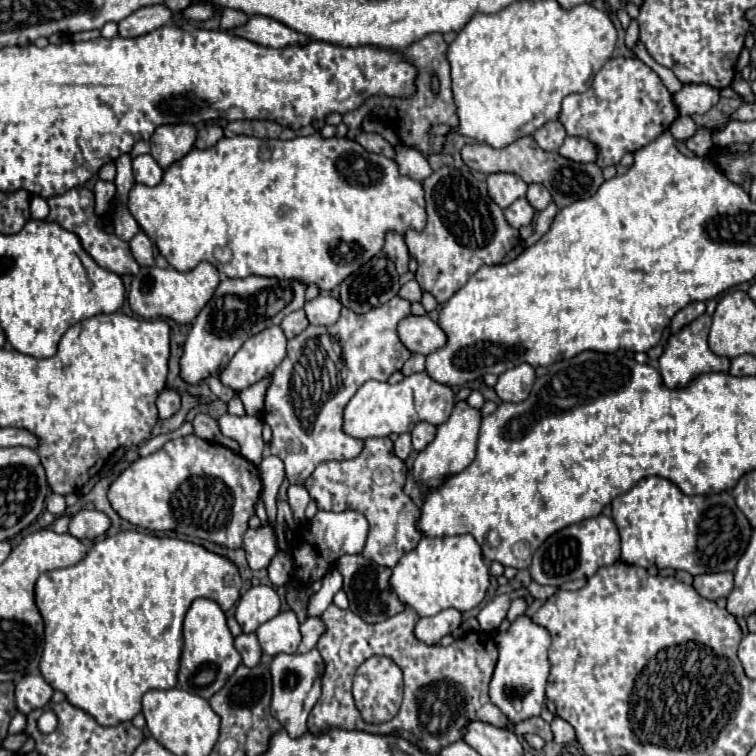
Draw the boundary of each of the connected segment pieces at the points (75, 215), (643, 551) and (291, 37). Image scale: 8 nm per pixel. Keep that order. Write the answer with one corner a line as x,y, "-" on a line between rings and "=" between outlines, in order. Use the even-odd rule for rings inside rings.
75,186
75,188
67,190
65,194
47,198
47,204
49,204
49,210
51,210
49,216
47,216
47,220
49,220
49,222
57,222
57,224
63,226
65,230
75,232
75,234
81,238
83,248
93,256
93,260
95,260
99,266
103,266
103,268
107,268
107,270
119,274
119,276
123,276
123,274
135,276
135,274
139,272
139,264
137,264
135,258
131,256
129,244
127,244
125,240
119,240
115,234
107,234
105,230
101,230
101,228
97,226
97,222
95,222
95,220
97,220
97,218
95,218
95,198
93,198
93,192
91,192
89,188
85,188
85,186
=
659,476
641,478
629,492
617,496
611,506
613,520
621,534
621,560
641,568
673,568
685,570
691,576
707,572
731,572
745,552
753,532
745,514
737,508
731,492
719,492
711,496
687,496
673,482
=
251,16
247,20
247,26
239,26
239,30
231,30
231,34
247,38
251,42
271,46
271,48
283,48
291,44
307,44
309,38
305,34
299,34
279,20
273,20
269,16

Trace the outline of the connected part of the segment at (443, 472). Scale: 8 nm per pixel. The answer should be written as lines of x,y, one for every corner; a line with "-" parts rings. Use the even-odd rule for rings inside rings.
459,400
453,408
453,414
447,422
437,426
437,436
435,440
419,452
413,464
413,474
415,480
421,482
423,486
439,486
449,474
457,474
465,470
473,458
475,458
475,446
477,446
477,436
479,436
479,424
481,424
481,412
477,408
471,408
465,400

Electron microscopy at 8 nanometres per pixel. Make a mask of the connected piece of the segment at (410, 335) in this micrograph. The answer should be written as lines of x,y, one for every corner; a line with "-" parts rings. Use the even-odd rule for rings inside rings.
409,314
397,326
399,340
409,352
431,354
445,344
445,334
429,316
413,316

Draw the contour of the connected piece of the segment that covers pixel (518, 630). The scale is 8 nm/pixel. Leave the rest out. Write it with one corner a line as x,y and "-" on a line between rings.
527,614
517,616
507,632
497,632
495,642
499,646
499,662
489,686
491,702
511,720
519,722
531,716
539,716
545,704
545,684
549,676
547,650
551,646
551,634
547,628
535,624

